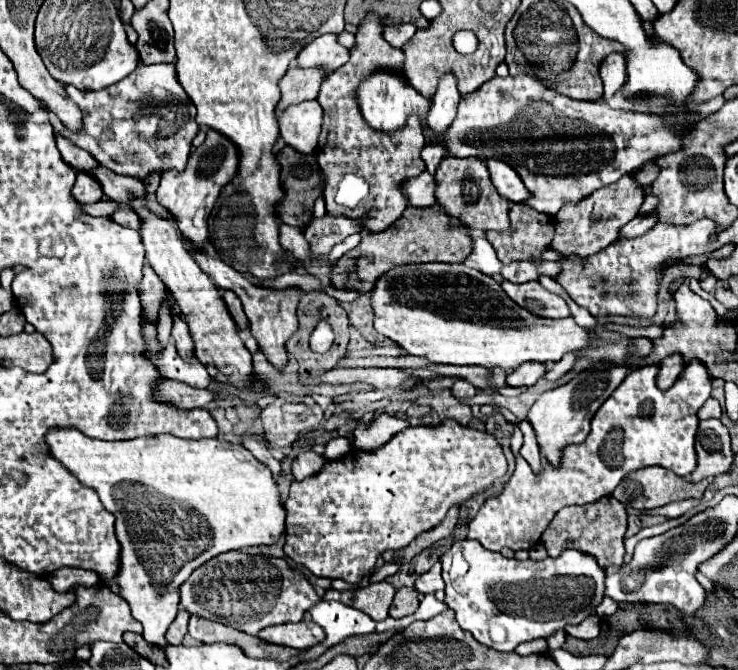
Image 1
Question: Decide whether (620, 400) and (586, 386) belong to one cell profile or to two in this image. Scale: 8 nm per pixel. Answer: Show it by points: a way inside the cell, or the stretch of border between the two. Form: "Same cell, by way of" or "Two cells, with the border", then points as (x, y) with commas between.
Two cells, with the border (580, 443), (585, 441), (587, 435), (589, 435), (591, 421), (599, 407), (602, 407), (603, 403), (610, 399), (613, 391), (627, 378), (630, 370)

